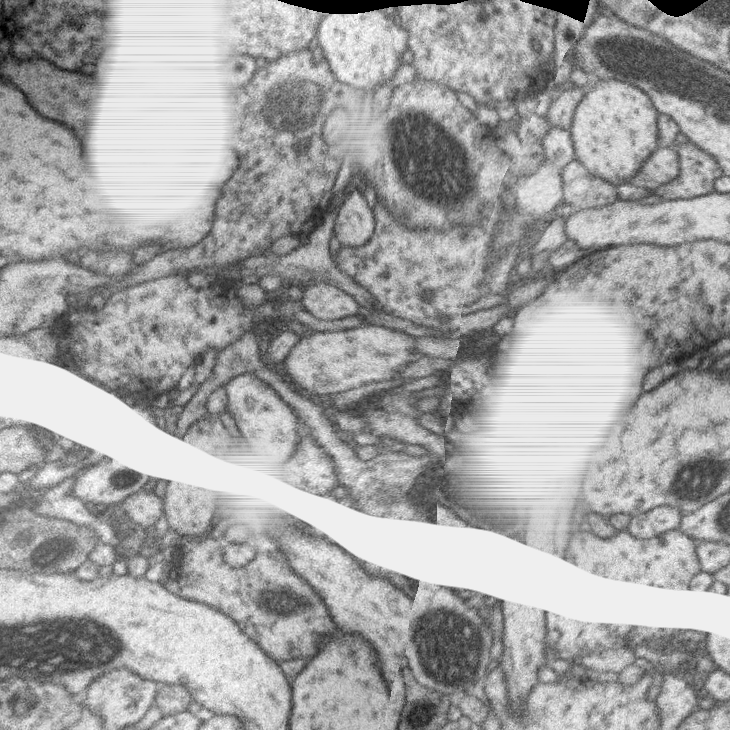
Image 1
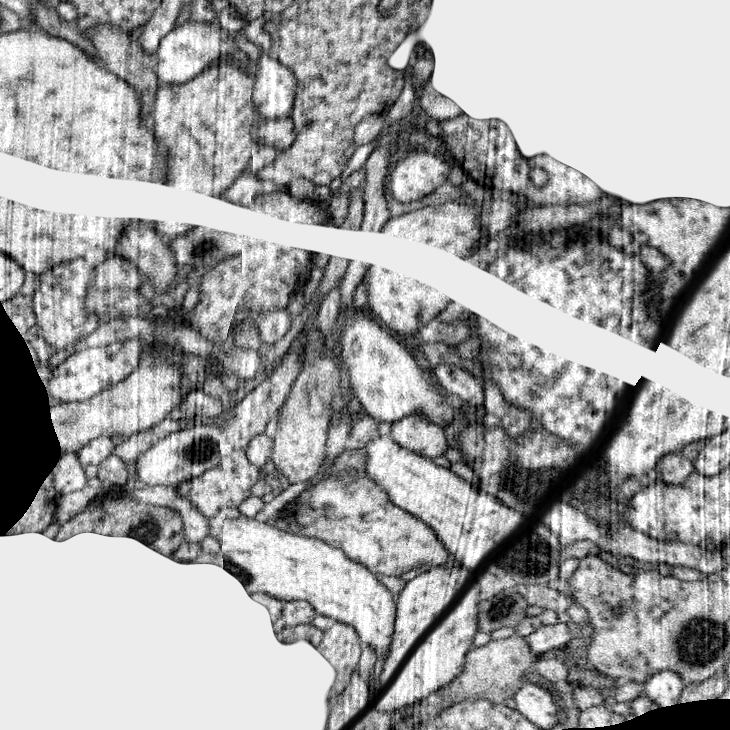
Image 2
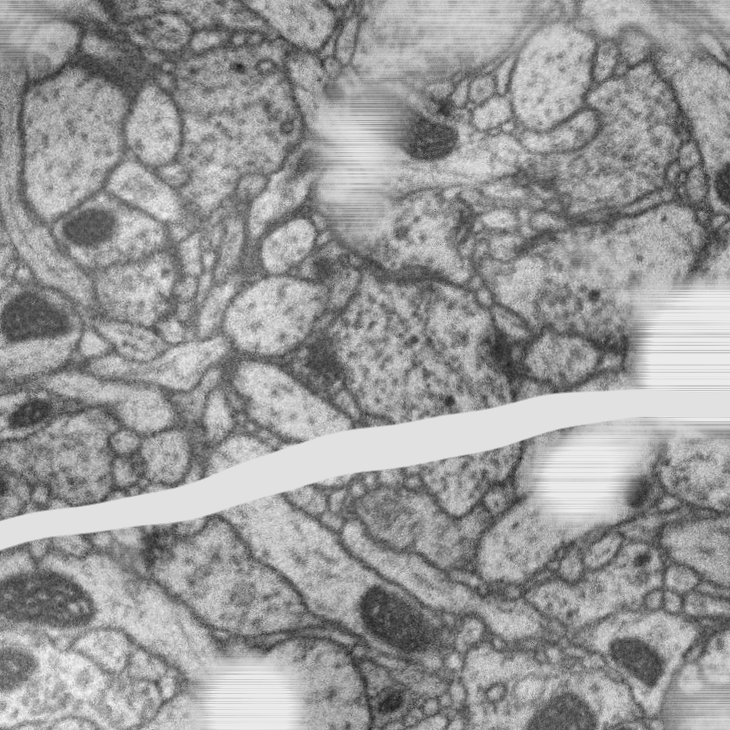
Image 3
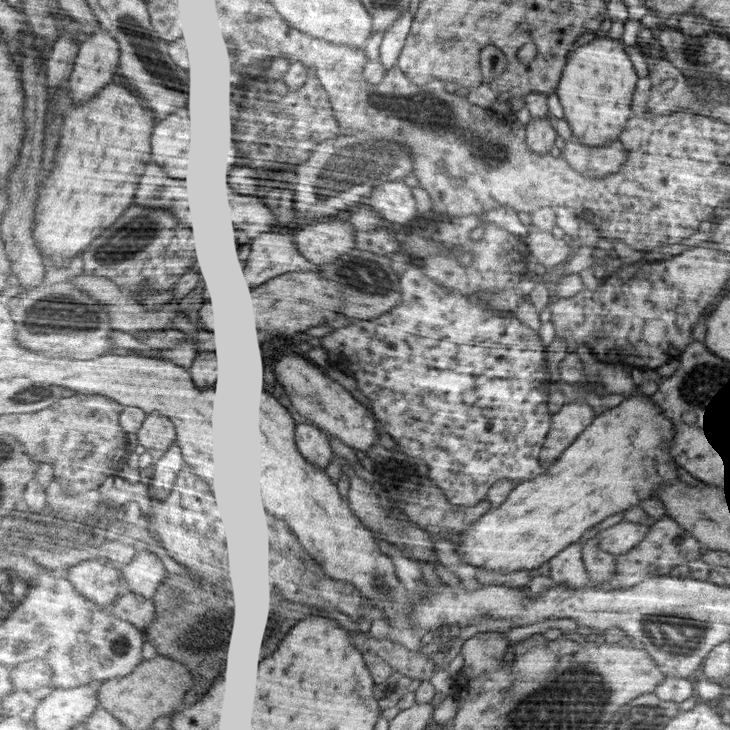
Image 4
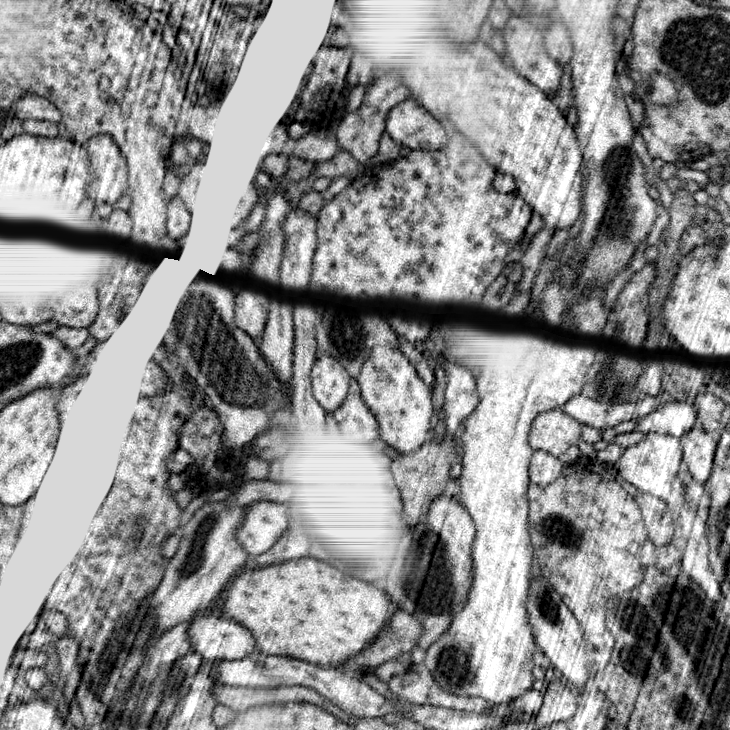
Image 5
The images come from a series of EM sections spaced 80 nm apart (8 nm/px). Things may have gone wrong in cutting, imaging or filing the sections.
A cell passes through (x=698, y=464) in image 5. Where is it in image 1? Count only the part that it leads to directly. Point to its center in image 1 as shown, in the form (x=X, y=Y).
(x=124, y=699)

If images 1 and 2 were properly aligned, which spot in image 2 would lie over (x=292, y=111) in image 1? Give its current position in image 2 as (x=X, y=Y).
(x=342, y=11)

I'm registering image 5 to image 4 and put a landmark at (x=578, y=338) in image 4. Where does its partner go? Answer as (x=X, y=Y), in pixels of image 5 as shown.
(x=333, y=143)

